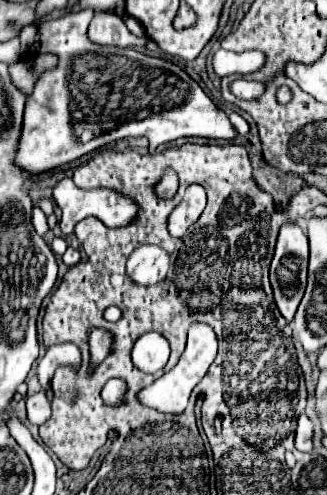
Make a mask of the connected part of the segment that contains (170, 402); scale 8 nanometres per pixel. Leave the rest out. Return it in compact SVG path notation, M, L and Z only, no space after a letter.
M193 323L189 327L187 347L185 347L179 363L169 373L165 373L159 381L149 385L149 389L143 387L137 393L139 403L145 405L145 407L151 407L151 409L157 409L157 411L162 413L181 413L187 407L187 401L189 401L189 395L191 395L193 387L203 379L203 375L207 373L209 365L215 361L215 357L217 357L215 353L217 353L215 331L207 323Z

